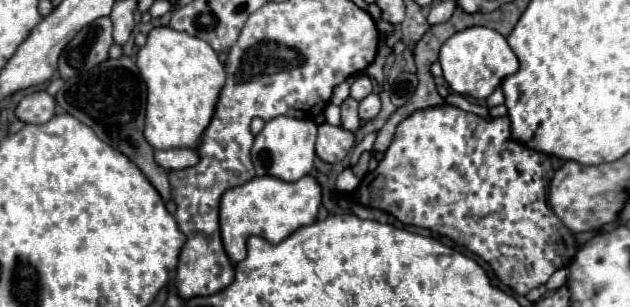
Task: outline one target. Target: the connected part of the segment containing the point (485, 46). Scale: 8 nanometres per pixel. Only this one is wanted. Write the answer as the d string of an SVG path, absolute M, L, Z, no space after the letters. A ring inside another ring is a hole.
M472 26L448 38L440 48L440 64L446 82L454 92L478 100L488 98L506 76L518 70L518 58L512 52L508 40L500 32L484 26Z

